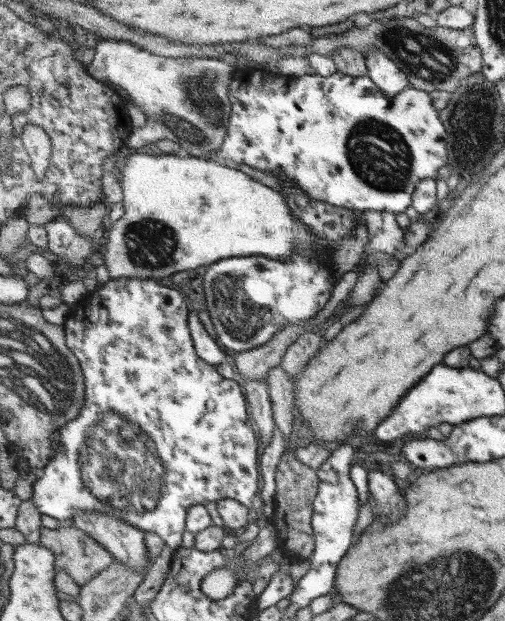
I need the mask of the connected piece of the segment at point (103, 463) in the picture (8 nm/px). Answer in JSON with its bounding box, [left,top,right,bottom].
[33,278,263,552]

